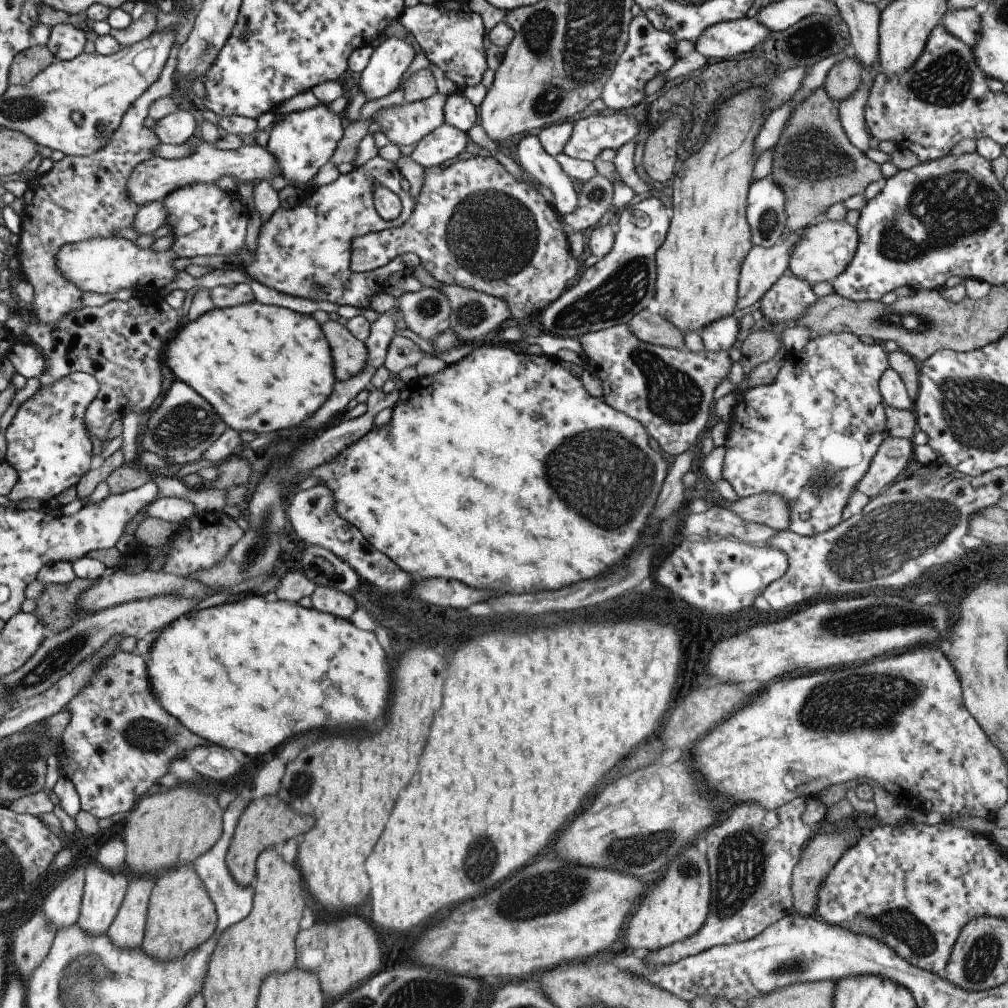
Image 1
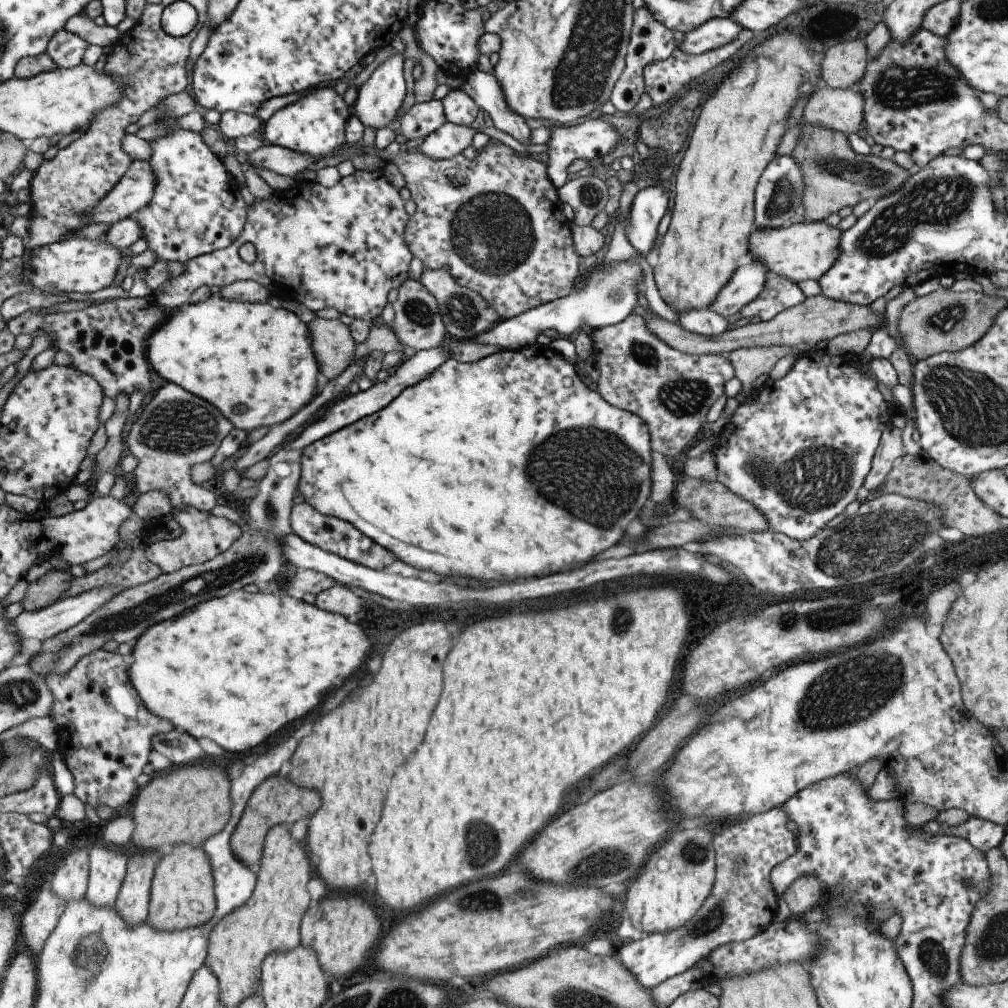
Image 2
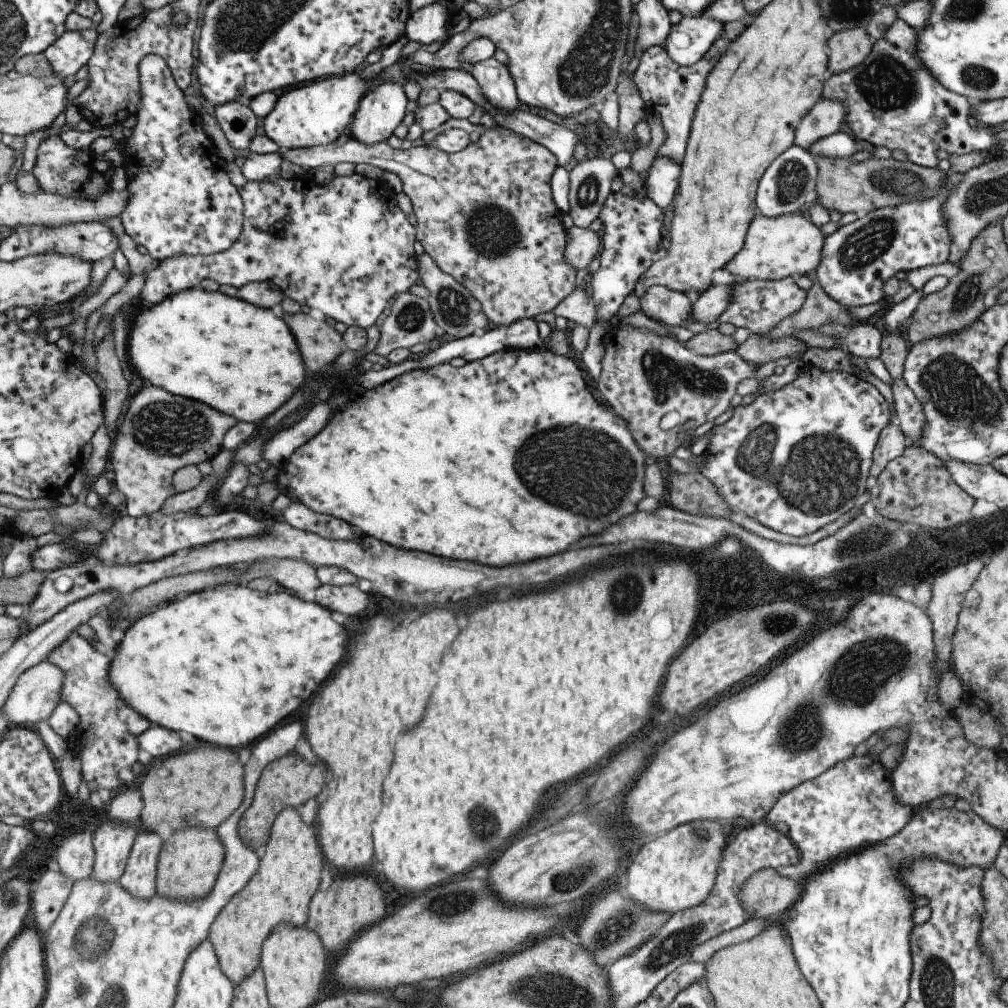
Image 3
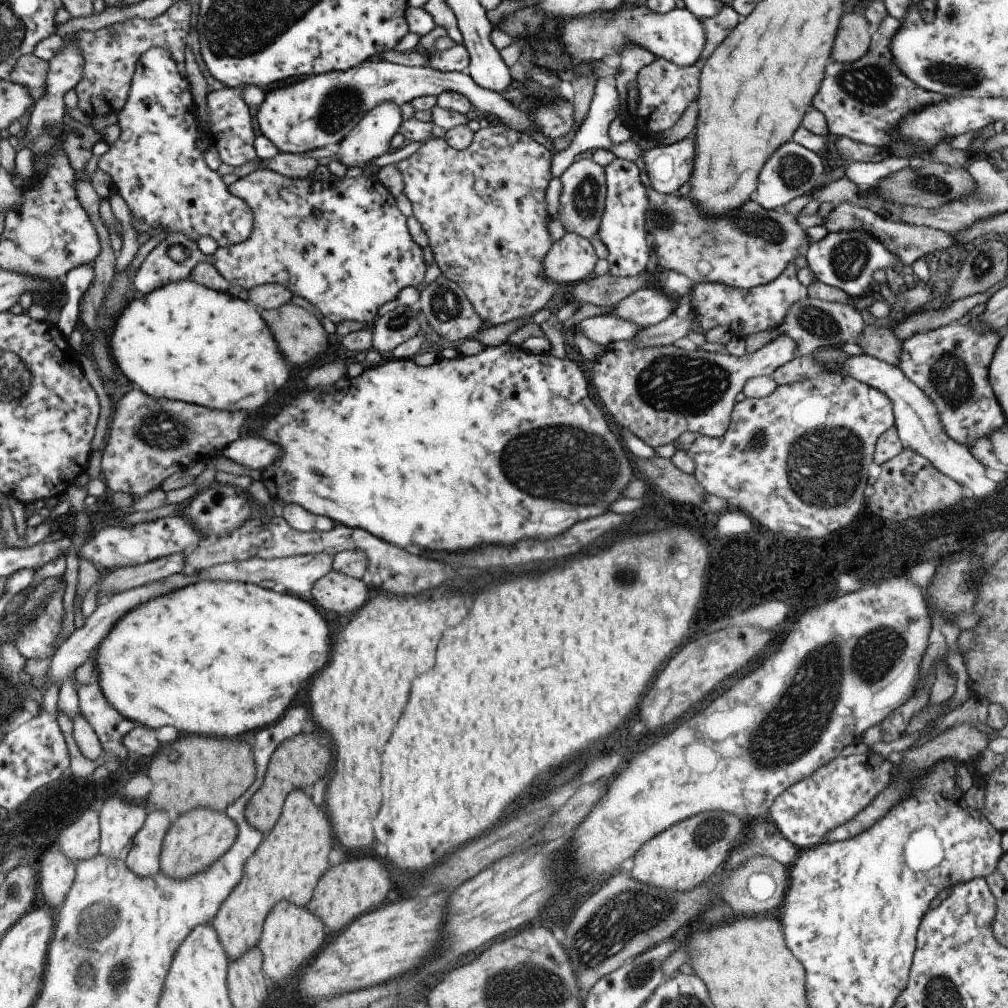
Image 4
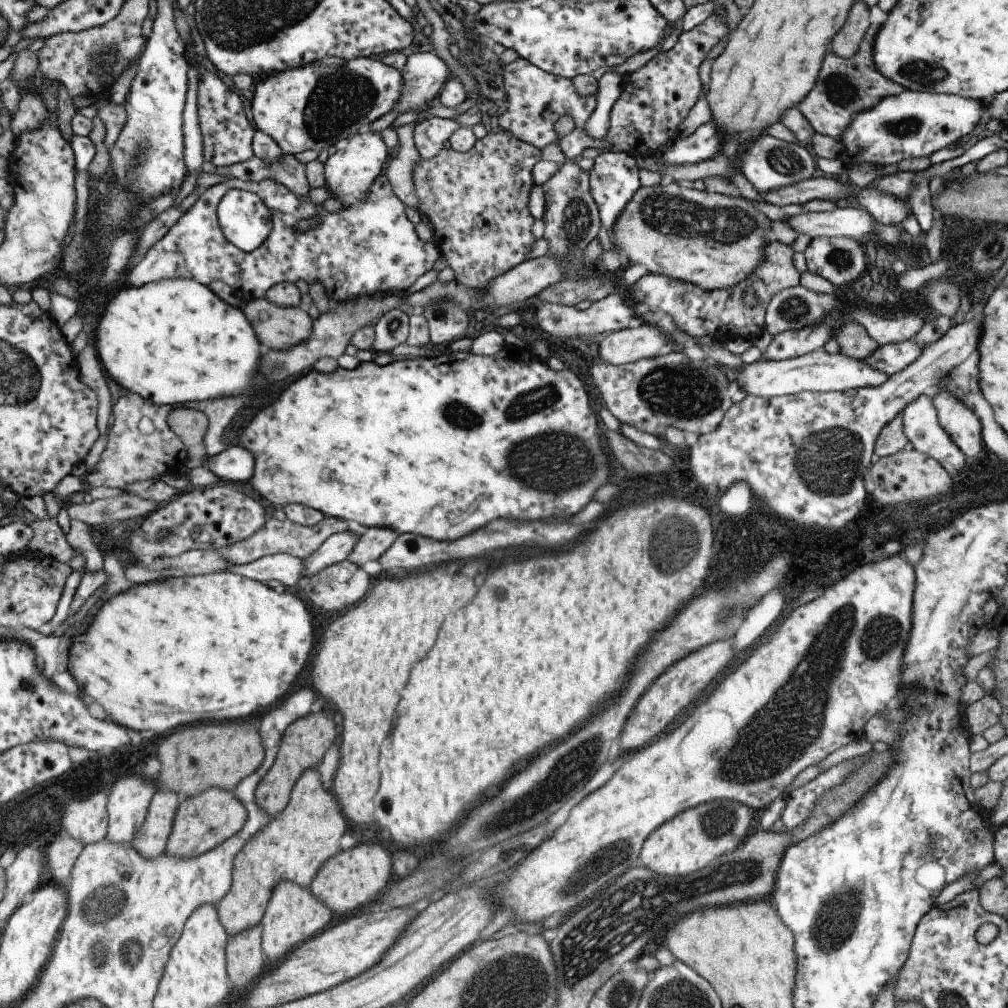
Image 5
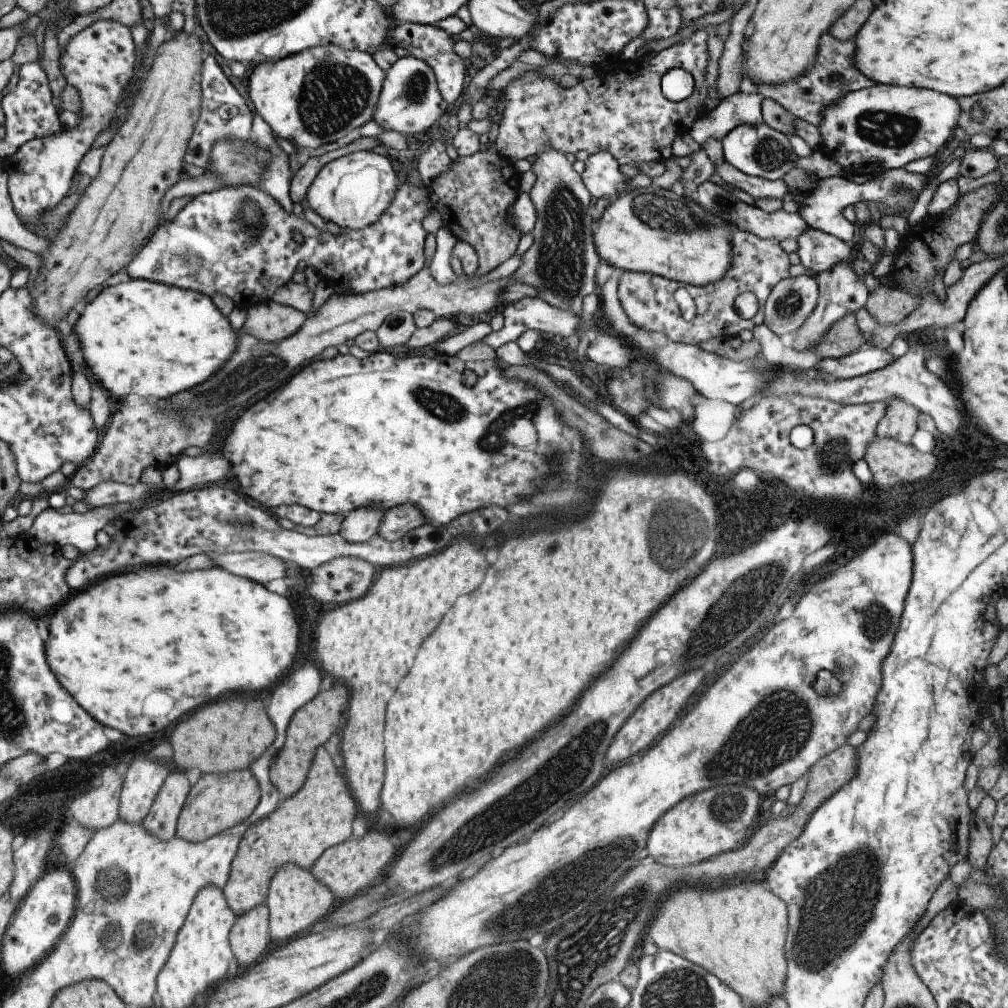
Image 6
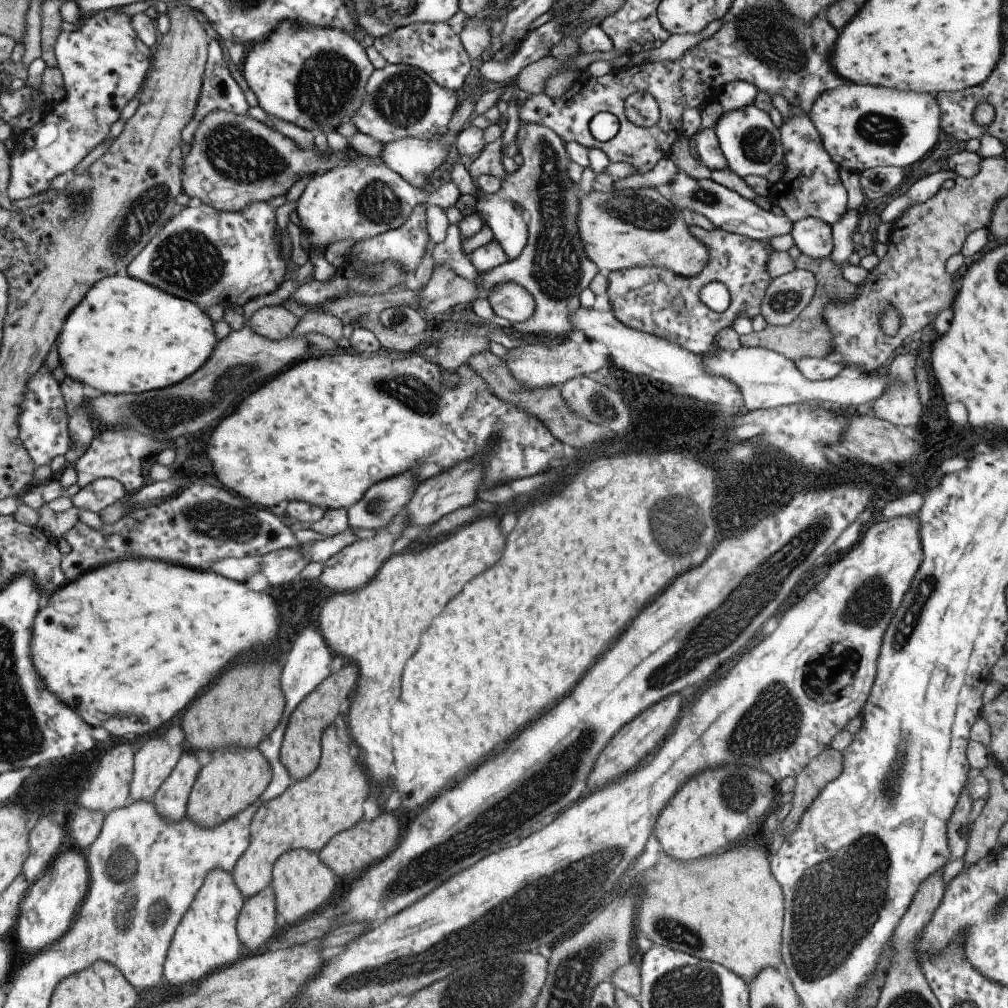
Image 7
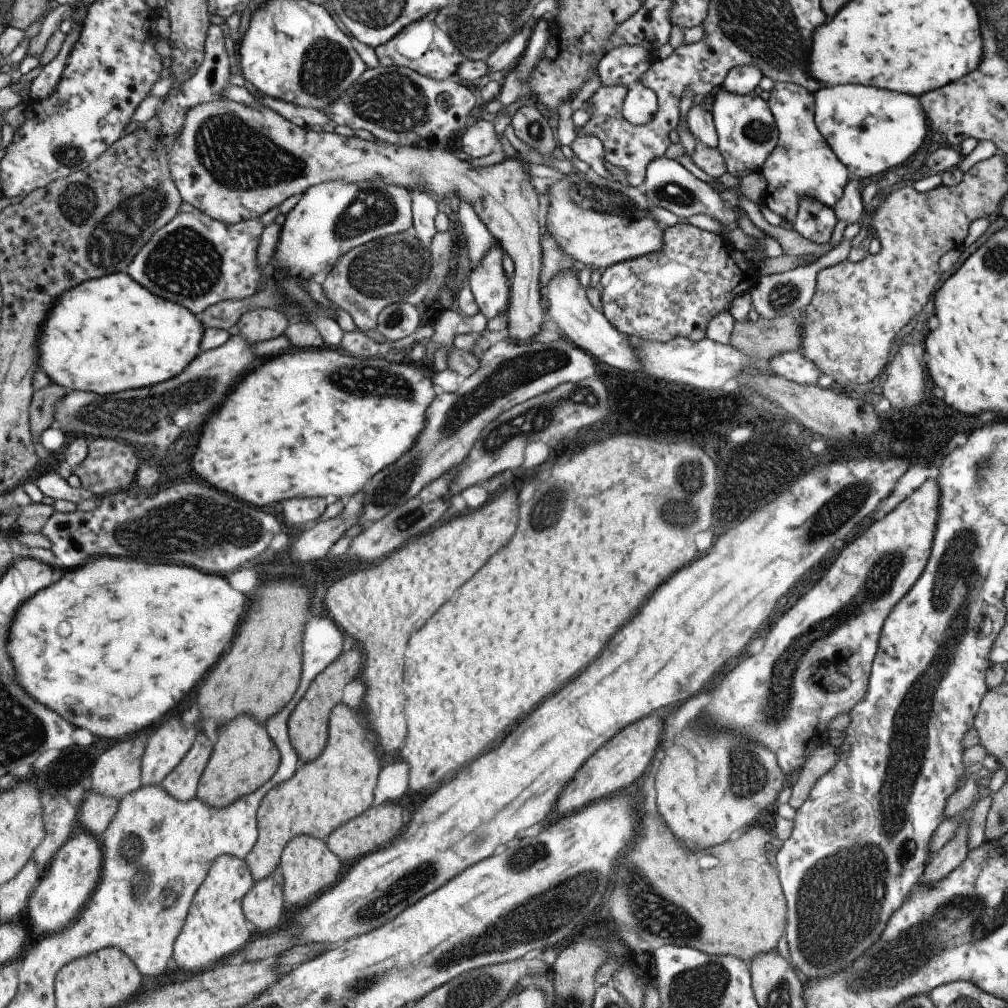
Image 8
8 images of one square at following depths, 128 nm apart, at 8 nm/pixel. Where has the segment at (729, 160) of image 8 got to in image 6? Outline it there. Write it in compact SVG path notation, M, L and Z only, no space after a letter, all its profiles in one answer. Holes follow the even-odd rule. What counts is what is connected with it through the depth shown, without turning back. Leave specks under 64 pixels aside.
M766 123L749 126L741 125L727 133L721 140L724 147L725 160L750 177L768 181L778 181L798 164L798 156L792 149L790 140L779 131L773 130Z

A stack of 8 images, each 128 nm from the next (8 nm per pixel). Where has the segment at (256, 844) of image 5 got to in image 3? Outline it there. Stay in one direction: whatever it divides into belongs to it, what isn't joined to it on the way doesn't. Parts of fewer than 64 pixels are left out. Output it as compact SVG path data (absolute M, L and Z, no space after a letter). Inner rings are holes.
M288 806L275 818L265 845L266 852L260 860L258 872L220 910L208 936L222 972L234 986L246 980L258 968L263 941L276 926L306 924L311 898L318 891L321 872L325 868L315 823L304 823L294 806Z

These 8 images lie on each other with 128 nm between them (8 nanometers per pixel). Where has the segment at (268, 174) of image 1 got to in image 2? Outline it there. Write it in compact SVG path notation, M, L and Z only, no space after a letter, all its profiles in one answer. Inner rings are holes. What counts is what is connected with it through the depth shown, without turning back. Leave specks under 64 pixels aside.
M264 144L256 152L248 154L246 162L256 168L272 170L280 176L294 177L297 172L313 167L311 164L316 166L317 162L323 159L310 158L306 154L300 154L282 146ZM135 160L124 173L120 182L102 200L98 200L98 204L86 214L84 220L88 222L88 225L114 224L119 220L134 216L136 212L139 212L148 204L152 194L154 194L154 172L152 172L152 166L150 166L148 161Z

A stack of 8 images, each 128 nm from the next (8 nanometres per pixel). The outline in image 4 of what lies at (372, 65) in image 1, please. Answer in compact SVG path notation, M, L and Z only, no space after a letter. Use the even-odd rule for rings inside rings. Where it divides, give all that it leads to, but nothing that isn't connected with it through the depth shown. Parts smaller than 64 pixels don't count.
M391 101L376 105L365 113L355 128L352 128L352 131L335 147L336 153L342 159L341 163L347 170L356 166L362 167L364 163L390 151L392 137L400 131L402 124L401 107L397 103Z

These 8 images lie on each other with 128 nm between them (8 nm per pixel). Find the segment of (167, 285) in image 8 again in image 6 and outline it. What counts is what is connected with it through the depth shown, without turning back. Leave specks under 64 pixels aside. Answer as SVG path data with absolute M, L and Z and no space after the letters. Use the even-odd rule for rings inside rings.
M401 184L395 188L395 194L391 199L390 205L386 208L385 213L382 214L382 217L374 222L372 225L366 226L364 229L347 229L342 227L340 234L330 234L330 232L325 232L316 228L305 219L299 218L295 214L288 213L272 196L269 196L267 193L260 191L257 186L254 187L250 185L239 185L221 187L218 191L213 191L210 193L200 194L193 198L193 200L182 210L172 221L167 223L161 223L156 230L150 236L148 242L143 246L143 248L135 255L135 258L128 264L127 271L130 279L143 280L147 279L150 281L155 281L156 283L163 283L169 286L174 286L182 289L191 289L201 294L212 297L214 292L224 294L231 298L237 307L246 310L247 308L256 305L257 303L268 301L274 295L274 292L284 284L287 284L291 281L293 274L296 271L299 262L304 261L307 267L313 268L316 273L321 275L322 281L326 282L330 287L336 288L340 293L345 293L347 290L351 290L352 293L368 293L371 291L378 291L379 289L386 289L387 287L393 287L396 285L402 285L407 281L410 281L410 278L413 278L424 266L426 262L426 254L424 254L425 249L425 238L427 233L425 232L422 226L422 219L428 215L428 212L433 210L432 204L429 202L429 192L426 188L415 188L408 184ZM246 199L254 201L257 206L263 211L263 225L264 229L261 231L261 234L256 239L250 239L245 232L245 227L241 224L241 221L237 218L237 212ZM294 230L300 231L303 235L302 245L296 243L291 234Z

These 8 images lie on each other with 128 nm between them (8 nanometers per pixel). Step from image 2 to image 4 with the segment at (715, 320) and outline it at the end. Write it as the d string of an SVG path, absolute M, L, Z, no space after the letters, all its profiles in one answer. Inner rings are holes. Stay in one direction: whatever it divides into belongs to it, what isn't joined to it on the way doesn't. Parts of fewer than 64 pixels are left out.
M649 286L634 292L607 315L617 315L642 327L650 327L674 314L677 302L659 287Z

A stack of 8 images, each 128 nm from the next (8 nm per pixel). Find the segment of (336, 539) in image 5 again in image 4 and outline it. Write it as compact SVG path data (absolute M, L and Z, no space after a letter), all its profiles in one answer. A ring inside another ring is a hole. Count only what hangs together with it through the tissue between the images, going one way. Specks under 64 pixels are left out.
M316 554L295 555L292 557L281 557L276 559L249 559L248 561L225 563L214 567L207 567L194 575L186 575L183 572L180 572L172 577L167 577L160 581L153 581L152 583L129 589L124 593L113 595L110 599L98 604L94 613L87 618L84 626L80 629L76 629L75 632L72 632L67 641L55 651L54 658L50 660L50 666L48 666L44 684L40 687L40 690L47 686L54 686L54 684L58 684L58 686L62 687L63 684L75 675L78 667L90 658L90 654L99 648L102 640L104 640L107 634L114 629L114 624L118 623L124 614L135 610L135 607L138 607L143 603L166 594L171 594L187 585L203 582L204 580L231 581L256 585L260 584L260 582L264 582L264 580L272 580L275 583L285 585L288 592L292 592L292 595L297 595L298 597L313 603L311 594L313 585L318 582L320 578L323 578L326 574L331 572L333 558L334 557L324 554Z

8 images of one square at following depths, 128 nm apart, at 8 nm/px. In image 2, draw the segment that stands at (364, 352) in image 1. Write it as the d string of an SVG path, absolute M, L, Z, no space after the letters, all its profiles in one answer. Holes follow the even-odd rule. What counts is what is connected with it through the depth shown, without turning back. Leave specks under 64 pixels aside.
M316 317L306 324L310 330L310 342L314 344L314 354L318 356L320 372L326 380L340 376L354 360L356 344L352 340L348 325L339 319Z

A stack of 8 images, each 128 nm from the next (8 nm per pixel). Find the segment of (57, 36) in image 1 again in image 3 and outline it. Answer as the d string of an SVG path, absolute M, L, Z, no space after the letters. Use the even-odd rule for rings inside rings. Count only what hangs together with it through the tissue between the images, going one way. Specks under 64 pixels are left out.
M95 28L84 31L66 30L52 46L43 52L58 78L65 80L87 65L95 48L98 32Z

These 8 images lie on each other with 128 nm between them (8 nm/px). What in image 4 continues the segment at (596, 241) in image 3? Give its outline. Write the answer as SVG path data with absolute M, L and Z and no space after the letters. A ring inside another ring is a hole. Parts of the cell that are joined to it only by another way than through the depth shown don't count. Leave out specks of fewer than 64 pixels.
M566 233L563 238L553 242L551 252L544 262L545 275L558 284L576 284L586 281L593 275L594 266L598 258L588 239L575 233Z

